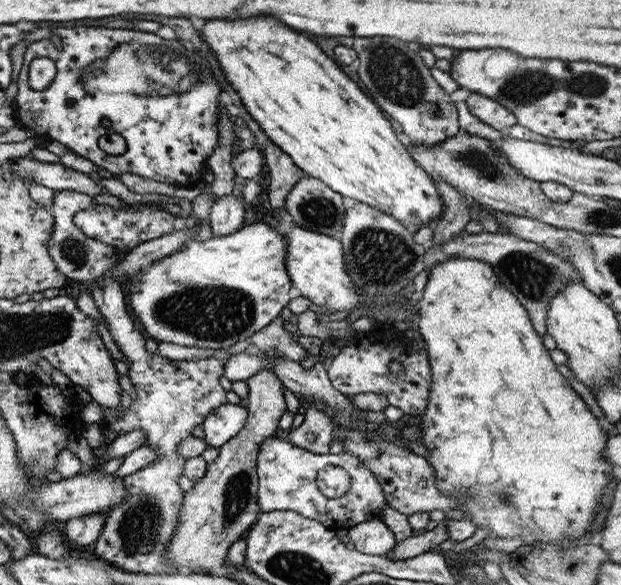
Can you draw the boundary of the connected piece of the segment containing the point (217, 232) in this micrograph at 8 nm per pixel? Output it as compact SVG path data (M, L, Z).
M230 193L219 196L218 200L211 204L209 210L209 226L212 237L222 238L227 234L234 234L242 227L244 220L244 208L242 201Z

